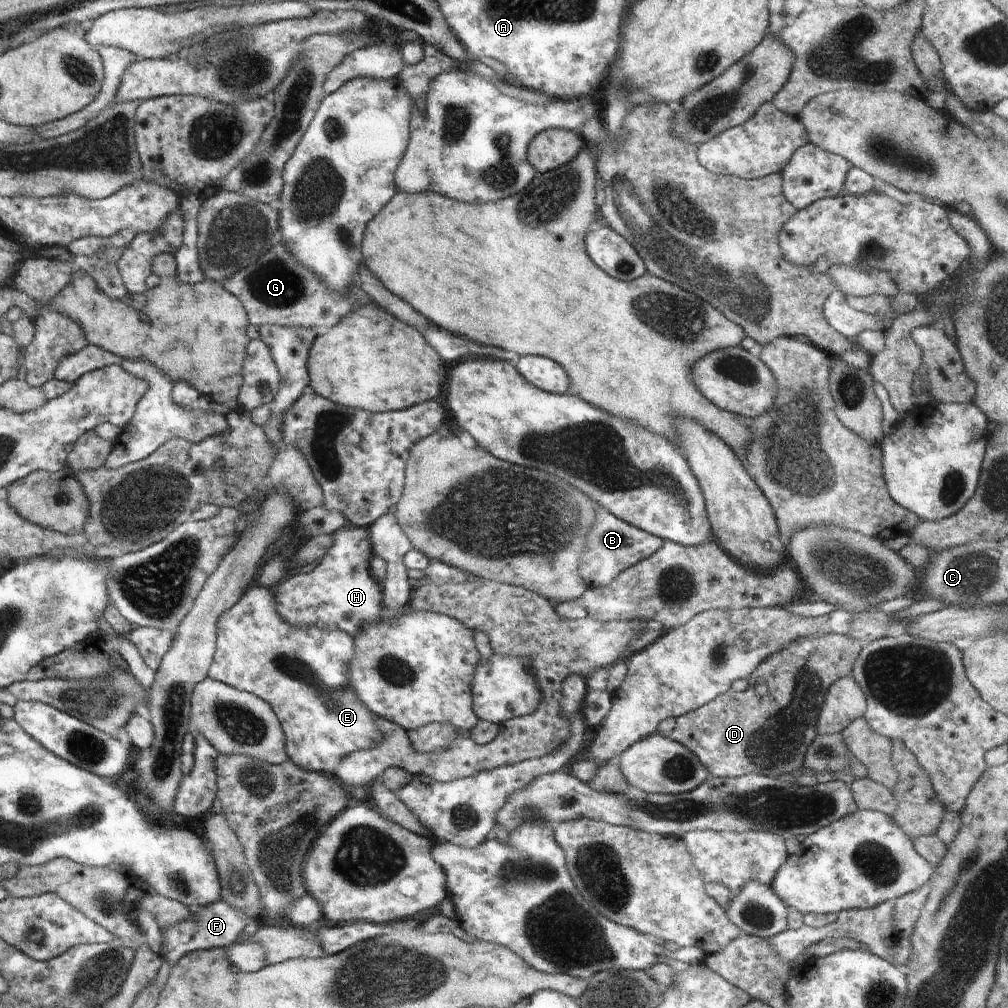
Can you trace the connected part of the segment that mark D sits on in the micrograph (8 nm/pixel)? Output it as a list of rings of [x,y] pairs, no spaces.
[[[820,633],[819,635],[811,637],[799,638],[798,640],[791,642],[787,647],[781,648],[764,658],[764,660],[762,660],[762,662],[760,662],[760,664],[748,675],[747,680],[749,684],[746,690],[728,690],[725,693],[719,694],[714,700],[707,702],[704,706],[693,711],[688,711],[686,714],[675,718],[676,724],[674,730],[670,732],[669,738],[679,742],[682,746],[685,746],[690,750],[690,752],[693,752],[703,766],[708,769],[708,772],[712,777],[736,778],[741,777],[744,774],[756,773],[774,778],[783,775],[784,773],[791,773],[793,770],[803,771],[802,761],[805,752],[817,737],[816,721],[820,712],[820,707],[826,698],[826,693],[833,682],[851,674],[855,660],[858,658],[863,645],[864,643],[859,639],[836,633]]]

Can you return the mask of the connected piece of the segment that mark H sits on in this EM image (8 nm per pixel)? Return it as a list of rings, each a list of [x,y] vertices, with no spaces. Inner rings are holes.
[[[344,525],[331,536],[332,546],[310,572],[290,576],[272,592],[277,613],[289,625],[299,629],[317,626],[319,629],[341,630],[354,638],[380,622],[383,612],[382,589],[371,572],[374,552],[365,527]]]

